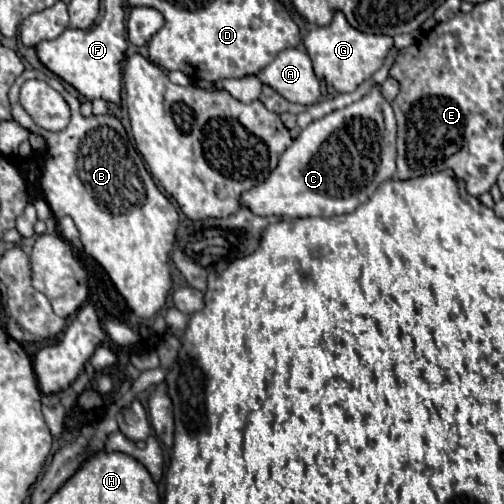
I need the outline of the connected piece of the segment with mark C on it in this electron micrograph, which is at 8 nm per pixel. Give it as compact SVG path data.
M374 84L358 102L334 110L300 130L272 174L262 184L246 190L238 202L264 218L336 216L356 210L380 182L392 176L396 176L396 118L380 86Z

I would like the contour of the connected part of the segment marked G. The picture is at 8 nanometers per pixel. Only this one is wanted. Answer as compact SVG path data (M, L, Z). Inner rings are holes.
M336 12L328 26L312 28L304 38L304 48L314 64L314 74L318 80L334 86L336 92L354 92L364 80L368 80L384 62L388 50L394 46L390 36L372 36L354 30L342 12Z

